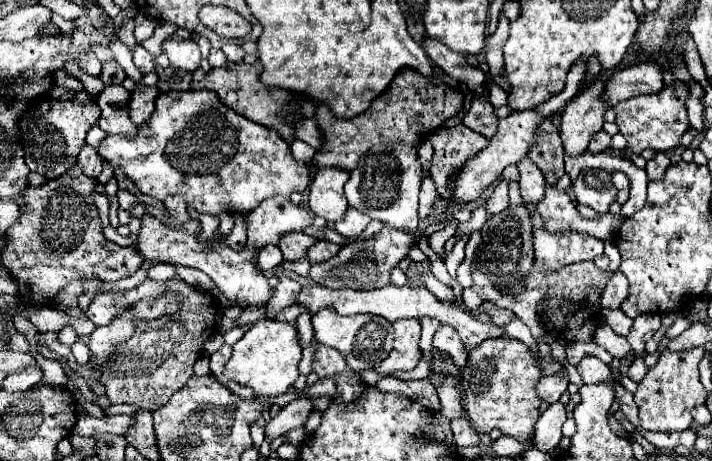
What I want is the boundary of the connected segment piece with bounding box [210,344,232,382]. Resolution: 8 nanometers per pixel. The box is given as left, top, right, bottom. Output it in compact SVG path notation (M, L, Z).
M224 344L220 350L216 350L212 356L210 356L210 370L212 370L212 374L216 376L216 380L224 380L224 376L222 376L222 370L224 370L224 362L228 360L232 356L232 348L228 346L228 344Z

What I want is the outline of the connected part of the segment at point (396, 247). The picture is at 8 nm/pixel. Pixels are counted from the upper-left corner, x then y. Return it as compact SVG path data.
M384 226L374 238L364 242L354 242L348 246L342 246L340 252L334 258L328 258L326 262L318 262L310 266L308 278L316 284L324 284L326 288L354 288L354 290L376 290L380 286L390 284L390 270L398 266L402 258L408 256L410 248L418 246L414 234L388 228Z

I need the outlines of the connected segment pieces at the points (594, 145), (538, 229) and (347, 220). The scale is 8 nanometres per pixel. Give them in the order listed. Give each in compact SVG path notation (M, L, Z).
M600 130L598 134L594 134L594 136L592 136L590 146L588 146L588 152L592 152L592 154L606 152L606 150L608 150L608 146L610 146L610 136L608 136L604 130Z
M532 212L532 232L534 232L534 250L536 250L534 266L542 274L554 272L574 262L594 260L596 256L604 254L604 242L598 238L574 230L550 234L542 228L542 224L544 222L536 218L536 212Z
M348 208L348 214L344 216L344 220L336 222L336 232L342 234L344 238L354 238L354 236L360 236L362 230L368 226L370 218L366 214L360 214L358 210L352 210Z

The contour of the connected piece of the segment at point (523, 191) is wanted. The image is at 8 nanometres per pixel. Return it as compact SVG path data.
M524 158L518 164L520 170L520 196L526 204L538 204L544 198L544 178L540 178L540 170L536 170L536 166L532 166L532 162L528 162L528 158Z

